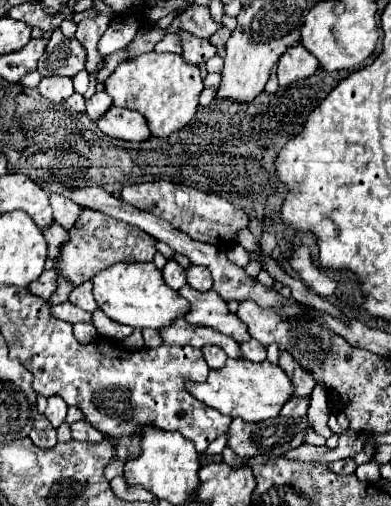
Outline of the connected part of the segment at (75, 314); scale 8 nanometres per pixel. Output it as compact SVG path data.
M71 302L51 306L49 312L51 312L53 318L59 318L59 320L65 320L65 322L71 322L71 324L75 324L75 322L91 322L91 314L81 310L81 308L75 308Z

